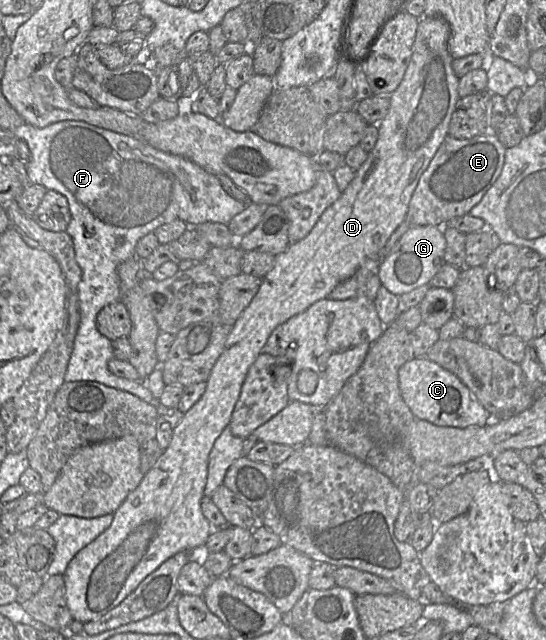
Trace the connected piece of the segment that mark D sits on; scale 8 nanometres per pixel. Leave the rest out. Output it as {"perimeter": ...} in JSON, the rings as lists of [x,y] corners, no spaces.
{"perimeter":[[[425,16],[419,18],[410,63],[405,71],[400,85],[390,95],[389,111],[385,118],[377,125],[379,136],[374,148],[368,153],[367,159],[360,166],[360,168],[355,171],[354,179],[348,187],[342,191],[340,197],[322,213],[308,235],[296,243],[290,244],[284,252],[275,255],[273,268],[262,278],[262,283],[258,292],[231,327],[225,343],[225,349],[211,369],[208,379],[205,381],[206,389],[201,398],[187,412],[184,413],[181,422],[173,431],[172,439],[168,447],[163,450],[162,455],[158,458],[154,466],[144,474],[139,485],[126,497],[119,508],[113,513],[113,521],[111,525],[91,543],[82,548],[69,562],[63,574],[63,579],[65,583],[65,597],[67,606],[74,620],[84,624],[100,619],[107,612],[119,605],[149,574],[155,571],[163,562],[174,556],[176,553],[184,550],[192,551],[193,558],[195,558],[201,553],[201,551],[205,550],[206,541],[211,532],[214,530],[201,509],[201,500],[204,497],[204,488],[207,482],[209,454],[215,440],[230,423],[235,404],[239,399],[241,388],[249,367],[260,355],[267,339],[277,326],[283,324],[291,317],[305,311],[316,301],[327,298],[330,292],[339,283],[350,278],[366,259],[380,258],[380,251],[384,248],[388,239],[397,227],[405,220],[411,197],[418,185],[421,175],[428,168],[438,148],[449,133],[450,121],[459,99],[459,78],[456,76],[452,68],[453,57],[451,56],[448,48],[448,41],[451,35],[450,26],[445,19],[439,16]]]}

